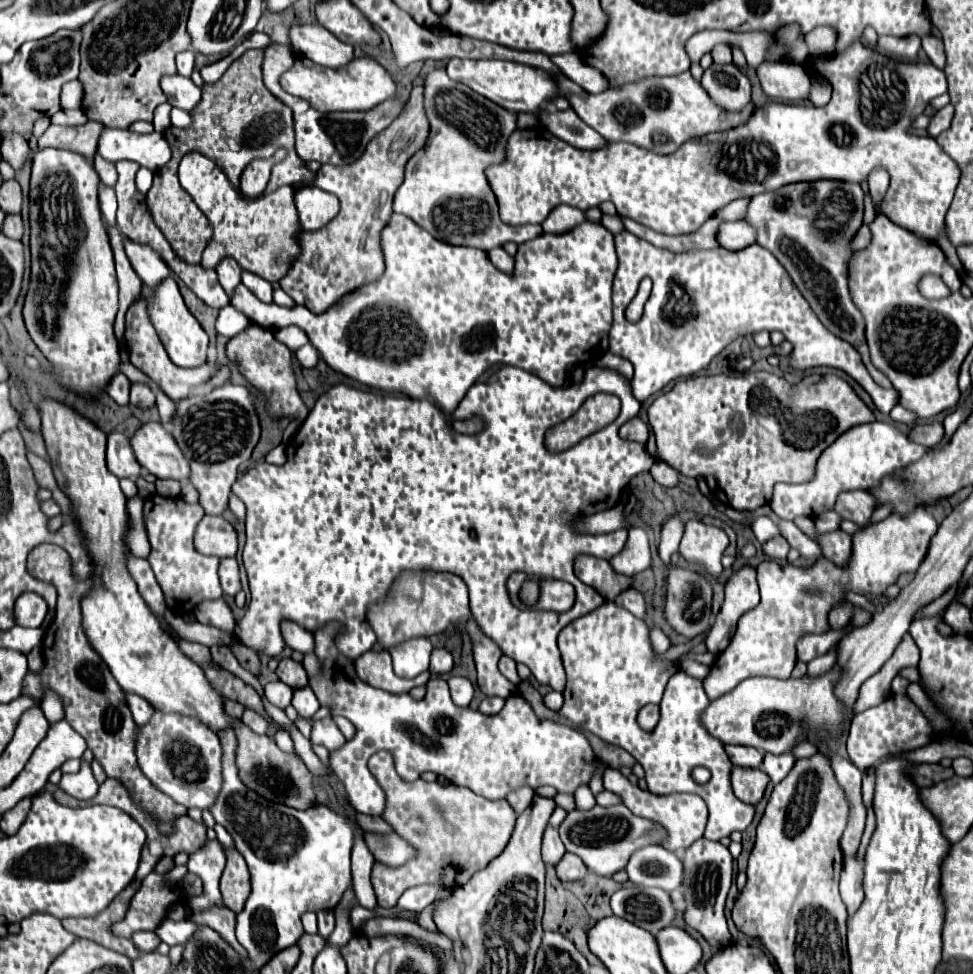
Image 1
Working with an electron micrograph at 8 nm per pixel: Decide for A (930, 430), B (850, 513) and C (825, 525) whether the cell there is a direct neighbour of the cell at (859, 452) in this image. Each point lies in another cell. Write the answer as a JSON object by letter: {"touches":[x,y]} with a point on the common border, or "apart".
{"A":{"touches":[915,441]},"B":{"touches":[847,491]},"C":{"touches":[823,513]}}

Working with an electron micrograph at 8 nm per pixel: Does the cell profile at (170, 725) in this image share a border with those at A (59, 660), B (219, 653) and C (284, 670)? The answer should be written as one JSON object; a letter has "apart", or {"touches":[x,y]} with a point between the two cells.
{"A":{"touches":[148,778]},"B":"apart","C":"apart"}

